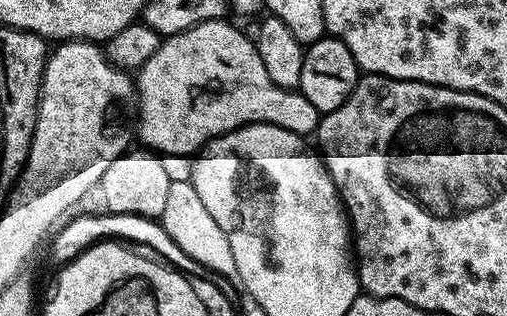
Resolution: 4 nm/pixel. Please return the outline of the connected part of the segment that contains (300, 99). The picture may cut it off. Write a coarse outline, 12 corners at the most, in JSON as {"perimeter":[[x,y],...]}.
{"perimeter":[[241,27],[166,37],[137,72],[137,140],[187,156],[320,112]]}

